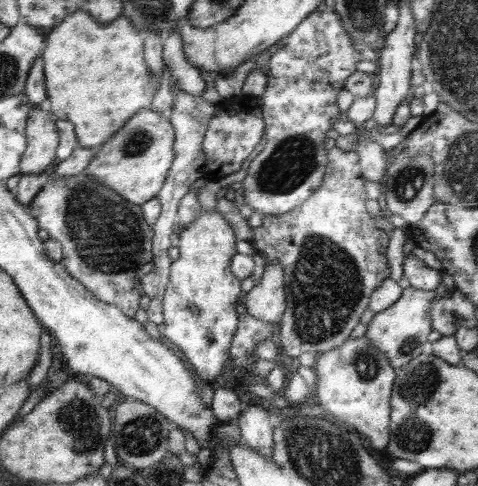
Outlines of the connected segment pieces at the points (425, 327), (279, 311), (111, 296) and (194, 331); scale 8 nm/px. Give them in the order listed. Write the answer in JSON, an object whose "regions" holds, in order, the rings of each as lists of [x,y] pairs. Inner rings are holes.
{"regions":[[[[410,286],[403,290],[392,306],[377,312],[368,323],[366,338],[388,358],[392,368],[402,368],[424,352],[424,344],[428,344],[428,334],[432,331],[428,309],[435,295],[436,292],[426,292]]],[[[266,263],[261,280],[245,295],[243,311],[277,325],[286,310],[284,274],[277,263]]],[[[54,173],[29,210],[39,219],[40,228],[62,243],[65,257],[60,262],[61,266],[80,279],[99,299],[120,306],[130,318],[136,318],[142,306],[142,292],[136,288],[136,276],[140,268],[155,262],[155,226],[147,221],[143,206],[129,202],[104,182],[92,178],[94,176],[88,173],[70,178],[60,178]]],[[[202,210],[200,217],[192,222],[192,226],[185,226],[185,230],[176,240],[180,247],[181,255],[176,260],[171,271],[171,282],[164,298],[166,313],[166,330],[164,335],[173,344],[176,344],[196,367],[199,378],[212,381],[222,375],[222,370],[226,370],[236,328],[238,328],[238,312],[234,302],[240,296],[240,280],[235,278],[230,271],[230,262],[236,254],[234,250],[234,234],[232,227],[217,212],[207,212]]]]}

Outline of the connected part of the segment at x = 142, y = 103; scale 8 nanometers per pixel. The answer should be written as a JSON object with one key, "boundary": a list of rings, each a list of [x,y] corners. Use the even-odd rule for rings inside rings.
{"boundary":[[[80,10],[76,11],[72,16],[68,17],[67,20],[62,22],[62,24],[59,24],[54,28],[48,36],[47,48],[43,54],[45,71],[47,74],[47,89],[49,92],[48,105],[50,111],[57,120],[58,118],[62,118],[62,120],[70,120],[70,122],[74,122],[77,129],[78,139],[80,140],[81,145],[85,148],[98,150],[102,146],[107,145],[109,141],[112,141],[112,138],[115,138],[120,130],[124,129],[124,126],[132,120],[132,117],[135,117],[136,114],[142,112],[142,110],[152,108],[154,96],[156,96],[156,92],[158,92],[158,89],[160,88],[160,76],[156,76],[156,72],[152,70],[151,66],[146,64],[146,58],[144,58],[144,56],[146,56],[146,54],[144,54],[144,50],[146,50],[146,48],[144,48],[145,35],[139,30],[139,28],[138,30],[136,30],[136,28],[138,27],[132,22],[132,19],[125,15],[120,17],[118,21],[104,24],[98,22],[89,11]]]}

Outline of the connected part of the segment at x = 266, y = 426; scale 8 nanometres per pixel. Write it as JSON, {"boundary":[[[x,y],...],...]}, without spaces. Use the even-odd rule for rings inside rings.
{"boundary":[[[248,404],[237,418],[242,431],[244,444],[254,447],[256,454],[270,458],[274,446],[272,410],[266,410],[259,404]]]}

